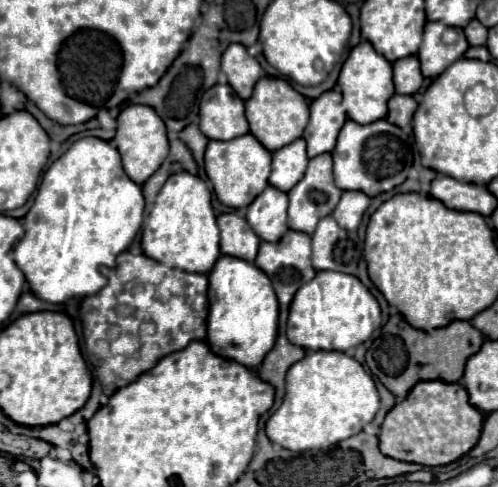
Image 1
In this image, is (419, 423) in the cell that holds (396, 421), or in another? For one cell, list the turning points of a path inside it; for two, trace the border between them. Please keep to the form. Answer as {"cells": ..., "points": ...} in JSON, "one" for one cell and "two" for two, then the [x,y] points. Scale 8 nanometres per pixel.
{"cells":"one","points":[[407,422]]}

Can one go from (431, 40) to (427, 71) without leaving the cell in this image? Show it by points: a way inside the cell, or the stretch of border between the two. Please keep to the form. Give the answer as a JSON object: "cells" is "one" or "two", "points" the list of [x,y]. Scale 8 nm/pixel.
{"cells":"one","points":[[431,67]]}

